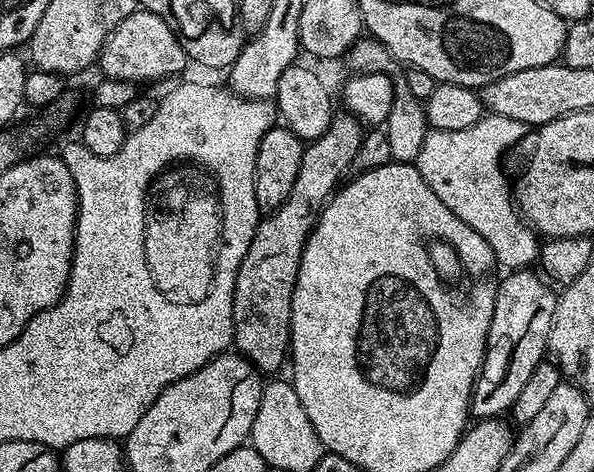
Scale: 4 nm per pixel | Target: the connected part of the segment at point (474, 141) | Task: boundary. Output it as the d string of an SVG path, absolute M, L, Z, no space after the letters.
M485 113L470 129L429 130L414 162L426 185L438 193L438 201L442 201L450 213L466 221L466 225L490 245L497 264L501 268L508 267L504 269L528 269L540 258L541 240L524 222L514 202L510 179L508 183L500 164L504 150L514 146L524 133L526 127L522 121Z

